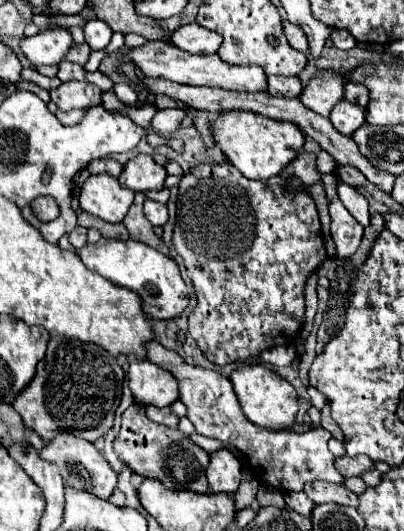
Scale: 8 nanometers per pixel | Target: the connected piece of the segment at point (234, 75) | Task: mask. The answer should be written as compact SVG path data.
M147 42L141 48L131 50L131 60L141 72L149 78L165 78L177 84L191 84L191 86L209 86L209 88L223 88L233 92L267 92L267 76L259 66L231 66L223 62L217 54L185 54L171 42Z

